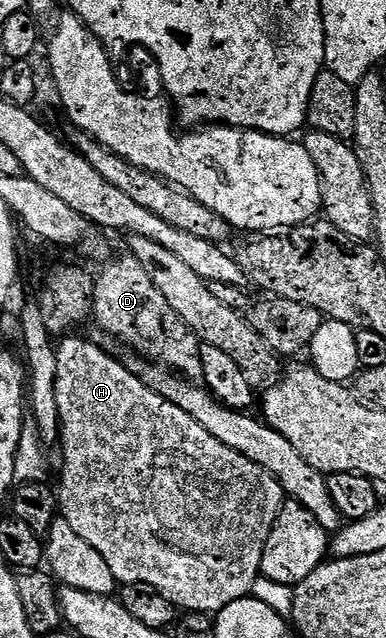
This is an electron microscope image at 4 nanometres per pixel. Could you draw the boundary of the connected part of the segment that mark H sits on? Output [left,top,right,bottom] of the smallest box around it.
[55,337,287,613]

